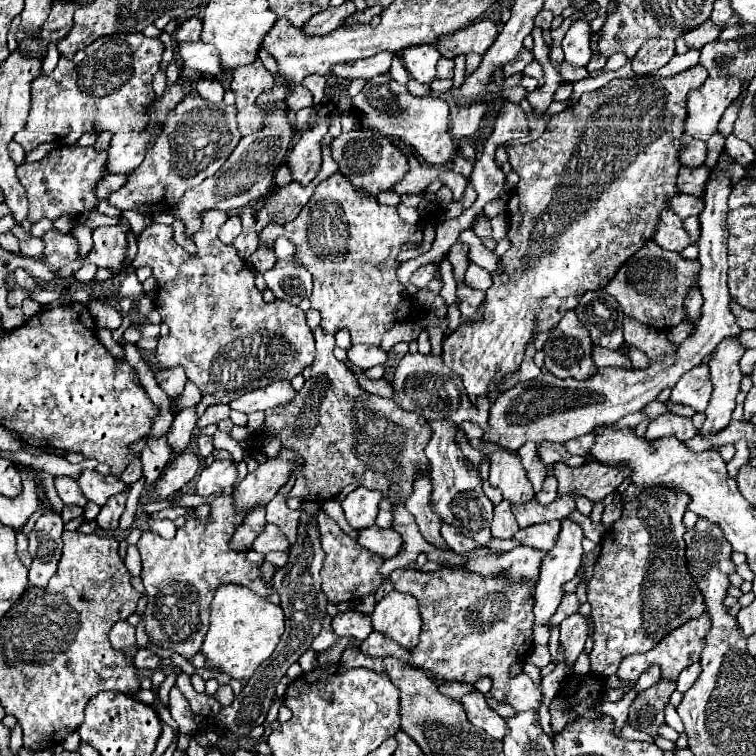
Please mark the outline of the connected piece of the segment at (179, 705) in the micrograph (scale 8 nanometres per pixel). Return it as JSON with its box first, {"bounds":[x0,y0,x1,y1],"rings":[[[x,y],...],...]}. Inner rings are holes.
{"bounds":[168,686,197,734],"rings":[[[175,686],[169,692],[168,709],[178,725],[180,733],[193,734],[196,731],[197,726],[195,724],[194,714],[190,709],[188,701]]]}

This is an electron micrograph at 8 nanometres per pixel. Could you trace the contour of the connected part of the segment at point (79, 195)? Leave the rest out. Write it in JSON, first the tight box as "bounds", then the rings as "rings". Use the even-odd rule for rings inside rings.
{"bounds":[17,145,105,223],"rings":[[[61,145],[55,147],[41,161],[19,165],[17,179],[27,189],[27,197],[29,197],[27,221],[37,223],[43,217],[55,221],[63,213],[79,215],[83,213],[83,209],[97,207],[95,183],[103,175],[105,175],[105,153],[95,153],[93,147],[79,147],[79,145]]]}

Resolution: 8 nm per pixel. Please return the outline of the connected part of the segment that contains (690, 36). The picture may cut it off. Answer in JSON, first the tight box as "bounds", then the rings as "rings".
{"bounds":[675,21,719,53],"rings":[[[705,21],[703,25],[683,33],[681,37],[675,39],[675,47],[677,47],[677,53],[687,53],[689,49],[701,49],[705,43],[709,41],[715,41],[719,35],[719,27]]]}

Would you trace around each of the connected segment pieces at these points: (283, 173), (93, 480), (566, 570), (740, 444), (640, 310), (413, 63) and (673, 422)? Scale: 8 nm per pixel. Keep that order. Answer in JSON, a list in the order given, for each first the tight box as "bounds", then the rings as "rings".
[{"bounds":[275,163,293,189],"rings":[[[281,163],[281,167],[279,167],[277,173],[275,173],[275,189],[285,187],[285,185],[289,185],[291,181],[293,181],[293,177],[291,177],[289,165],[287,165],[287,163]]]},{"bounds":[77,471,127,505],"rings":[[[81,471],[81,475],[77,477],[77,483],[83,491],[83,495],[89,499],[89,501],[95,501],[97,505],[105,505],[107,499],[111,495],[117,495],[121,493],[127,485],[115,477],[115,475],[109,475],[109,477],[103,477],[101,473],[97,471]]]},{"bounds":[533,519,583,625],"rings":[[[565,519],[561,523],[561,533],[557,537],[555,547],[545,555],[543,563],[541,563],[541,575],[537,581],[537,589],[535,589],[535,605],[533,605],[533,615],[535,615],[535,625],[549,625],[551,617],[555,615],[565,591],[563,591],[563,583],[571,581],[581,565],[581,555],[583,555],[583,547],[581,547],[581,539],[583,539],[583,529],[579,523],[573,523],[569,519]]]},{"bounds":[727,441,749,479],"rings":[[[737,441],[737,443],[735,443],[735,449],[737,449],[735,457],[727,463],[727,471],[729,471],[729,477],[731,477],[731,479],[735,479],[735,477],[737,477],[737,471],[749,461],[747,441]]]},{"bounds":[605,241,697,329],"rings":[[[645,241],[643,247],[627,263],[621,265],[615,277],[605,285],[605,291],[619,301],[625,317],[655,329],[669,329],[679,325],[685,317],[685,291],[693,279],[697,279],[697,261],[683,259],[679,253],[665,251],[657,247],[657,243]]]},{"bounds":[401,43,441,85],"rings":[[[429,43],[405,47],[405,51],[401,51],[401,61],[405,63],[409,75],[419,83],[427,83],[427,85],[435,79],[435,65],[439,57],[441,53],[437,51],[437,47]]]},{"bounds":[647,413,697,441],"rings":[[[665,413],[659,415],[657,419],[653,419],[647,427],[647,439],[663,439],[663,437],[677,437],[679,441],[687,441],[693,435],[697,435],[695,425],[691,423],[689,417],[681,417],[681,415],[673,415],[673,413]]]}]

